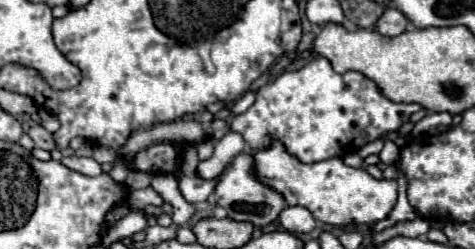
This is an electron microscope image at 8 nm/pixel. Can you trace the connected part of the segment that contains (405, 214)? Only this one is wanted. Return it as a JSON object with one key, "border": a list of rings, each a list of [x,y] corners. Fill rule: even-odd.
{"border":[[[400,172],[398,174],[398,204],[394,206],[394,210],[388,214],[386,220],[380,220],[372,226],[374,232],[382,232],[382,230],[386,230],[398,222],[410,222],[416,218],[416,210],[410,206],[406,190],[408,190],[408,178],[404,172]]]}

